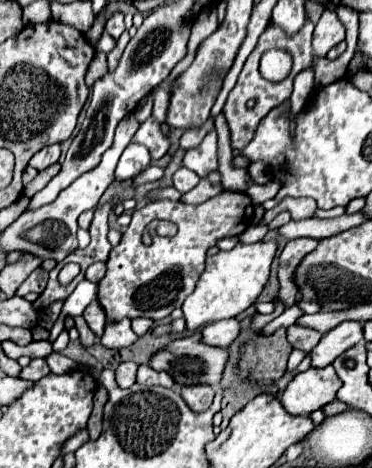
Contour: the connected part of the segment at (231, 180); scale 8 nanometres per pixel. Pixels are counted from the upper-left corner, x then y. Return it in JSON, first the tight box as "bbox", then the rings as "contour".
{"bbox":[215,113,247,191],"contour":[[[219,113],[215,117],[215,127],[218,135],[218,171],[221,173],[223,189],[247,191],[247,169],[235,169],[232,164],[231,137],[225,115]]]}

